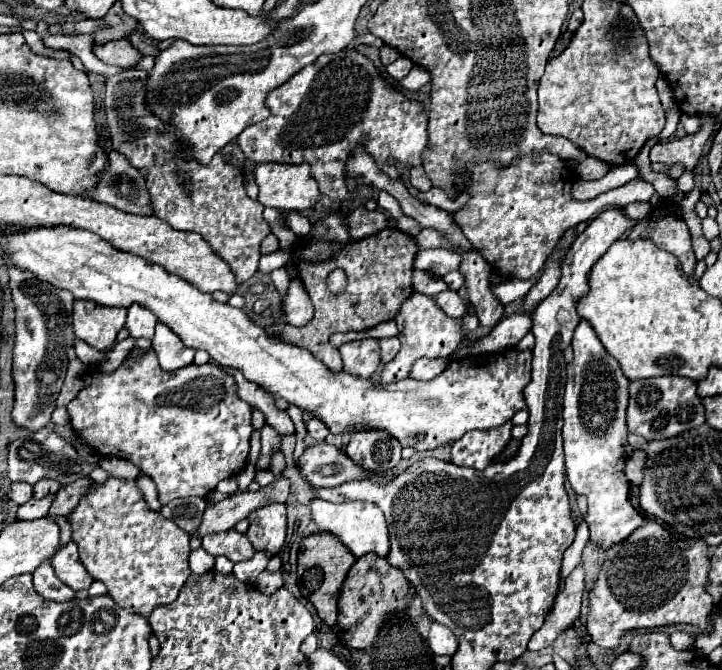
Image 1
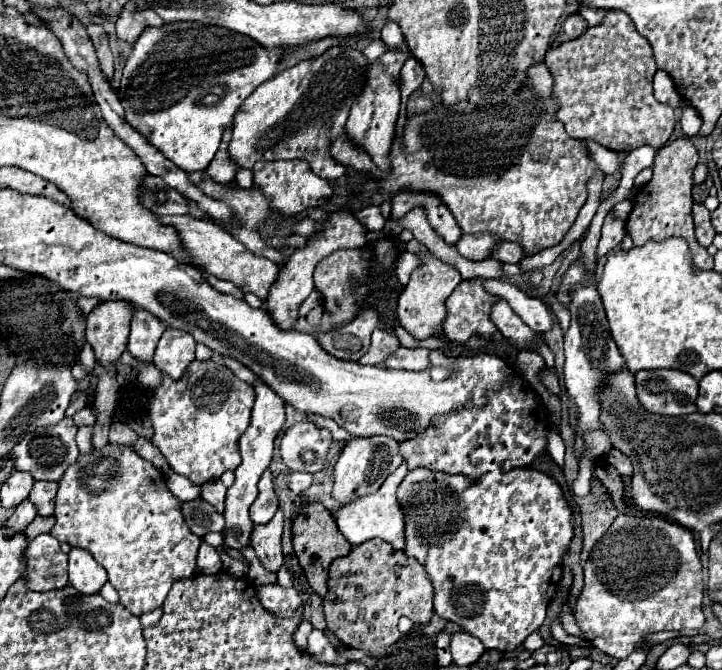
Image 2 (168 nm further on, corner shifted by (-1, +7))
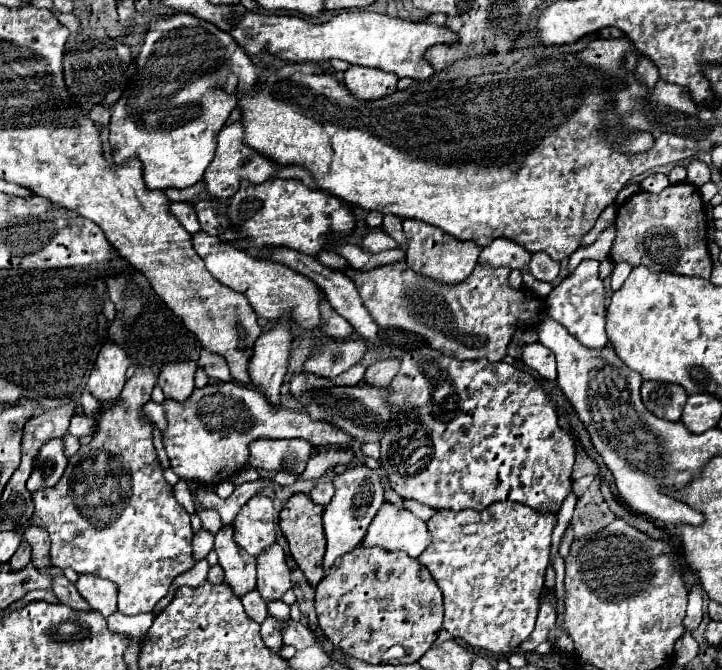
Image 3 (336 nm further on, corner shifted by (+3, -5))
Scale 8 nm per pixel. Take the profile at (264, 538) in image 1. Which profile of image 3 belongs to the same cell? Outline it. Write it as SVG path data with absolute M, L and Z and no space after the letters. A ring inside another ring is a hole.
M275 542L257 556L257 590L263 600L279 600L291 588L283 548Z

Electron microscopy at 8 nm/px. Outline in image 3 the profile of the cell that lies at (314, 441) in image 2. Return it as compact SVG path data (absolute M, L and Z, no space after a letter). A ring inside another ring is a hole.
M255 440L251 444L251 460L253 468L263 470L285 470L289 474L301 474L311 458L313 446L307 440Z

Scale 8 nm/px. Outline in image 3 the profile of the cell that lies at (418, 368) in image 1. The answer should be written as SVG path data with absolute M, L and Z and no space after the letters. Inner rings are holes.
M385 358L385 360L371 364L367 368L365 382L371 386L383 386L383 388L391 386L393 378L399 374L399 364L401 364L399 358Z

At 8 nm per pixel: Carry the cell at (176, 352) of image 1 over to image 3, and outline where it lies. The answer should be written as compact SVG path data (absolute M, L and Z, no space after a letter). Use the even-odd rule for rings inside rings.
M173 362L165 364L159 374L159 386L165 392L167 398L183 402L193 392L193 376L195 376L197 364L195 362Z

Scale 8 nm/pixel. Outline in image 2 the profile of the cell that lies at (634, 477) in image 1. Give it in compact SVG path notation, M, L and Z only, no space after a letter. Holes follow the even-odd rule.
M609 450L607 454L605 454L605 462L609 464L609 466L613 466L621 476L629 476L631 474L631 470L633 470L633 466L631 466L631 460L625 456L625 454L621 454L621 452L617 452L617 450Z

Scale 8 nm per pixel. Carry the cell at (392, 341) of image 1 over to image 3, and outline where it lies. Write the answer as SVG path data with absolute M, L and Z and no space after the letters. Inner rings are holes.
M355 364L355 366L349 368L347 372L343 372L343 374L335 380L335 384L339 384L339 386L355 386L355 384L363 382L365 370L367 370L367 368L365 368L363 364Z

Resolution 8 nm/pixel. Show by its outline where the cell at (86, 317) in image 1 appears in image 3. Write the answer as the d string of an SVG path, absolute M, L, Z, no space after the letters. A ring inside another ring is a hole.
M107 338L97 354L93 372L87 382L89 392L97 400L119 398L123 384L125 384L127 368L129 368L129 356L125 354L125 350L117 342Z

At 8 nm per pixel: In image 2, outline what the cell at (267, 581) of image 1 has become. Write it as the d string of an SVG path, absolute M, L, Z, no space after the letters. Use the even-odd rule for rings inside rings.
M279 584L271 586L257 586L257 598L261 600L263 608L277 618L295 616L299 608L303 608L303 600L295 588L283 588Z

